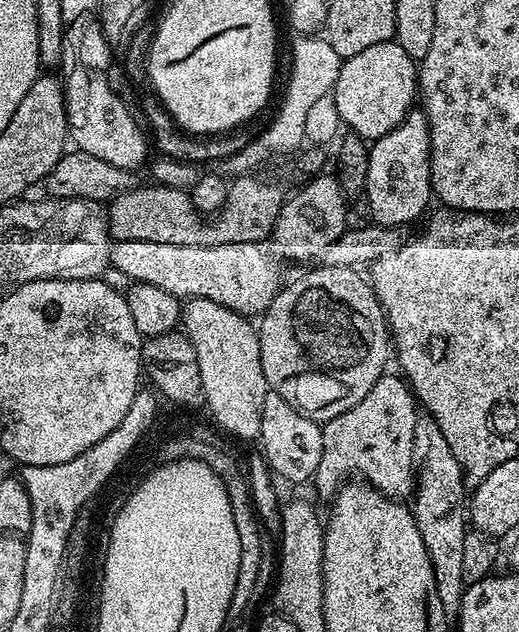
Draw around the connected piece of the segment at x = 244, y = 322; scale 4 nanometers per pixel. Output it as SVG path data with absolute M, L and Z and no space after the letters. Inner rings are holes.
M206 298L189 299L182 308L182 331L198 354L198 374L202 374L202 400L212 416L232 436L255 441L262 426L262 402L270 391L262 374L260 334L253 321L239 316L218 302Z

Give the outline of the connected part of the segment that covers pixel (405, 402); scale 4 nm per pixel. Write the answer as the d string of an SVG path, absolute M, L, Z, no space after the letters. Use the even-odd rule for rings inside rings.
M395 375L380 376L362 402L350 406L346 414L338 414L338 418L323 421L322 462L318 462L314 477L318 495L335 497L342 485L353 478L371 484L383 496L408 498L413 495L416 487L414 426L418 401L403 375Z

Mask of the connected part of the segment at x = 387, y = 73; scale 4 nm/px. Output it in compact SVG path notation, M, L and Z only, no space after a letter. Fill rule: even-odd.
M395 39L387 40L386 42L378 42L378 46L366 46L366 50L362 50L362 54L354 54L353 56L347 57L343 61L340 68L340 73L338 74L337 82L335 88L332 89L330 95L334 98L334 102L338 106L338 114L340 115L341 125L349 133L355 134L360 137L361 140L365 142L371 142L382 138L382 134L390 134L390 130L394 130L394 126L398 126L398 122L402 122L408 117L408 113L413 111L414 104L412 104L412 99L417 99L418 96L418 64L417 61L410 58L410 54L406 54L406 50L402 50L402 46L398 46Z

